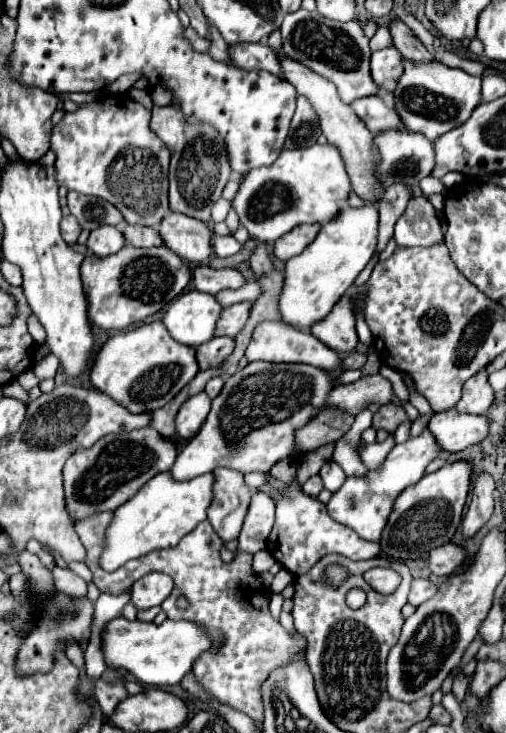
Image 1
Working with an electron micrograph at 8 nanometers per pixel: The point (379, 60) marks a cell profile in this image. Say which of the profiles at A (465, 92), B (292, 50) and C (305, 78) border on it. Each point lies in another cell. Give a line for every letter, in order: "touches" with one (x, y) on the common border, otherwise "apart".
A: touches (402, 67)
B: touches (369, 66)
C: apart

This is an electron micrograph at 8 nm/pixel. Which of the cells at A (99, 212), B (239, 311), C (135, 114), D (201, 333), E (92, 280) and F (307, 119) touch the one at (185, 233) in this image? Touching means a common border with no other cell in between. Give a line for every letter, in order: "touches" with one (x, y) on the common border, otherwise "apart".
A: apart
B: apart
C: touches (163, 218)
D: apart
E: touches (176, 254)
F: apart

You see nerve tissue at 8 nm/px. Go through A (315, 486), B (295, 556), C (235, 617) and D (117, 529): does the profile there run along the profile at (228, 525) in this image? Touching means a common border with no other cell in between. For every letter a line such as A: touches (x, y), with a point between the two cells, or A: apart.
A: apart
B: apart
C: touches (215, 531)
D: touches (212, 495)

